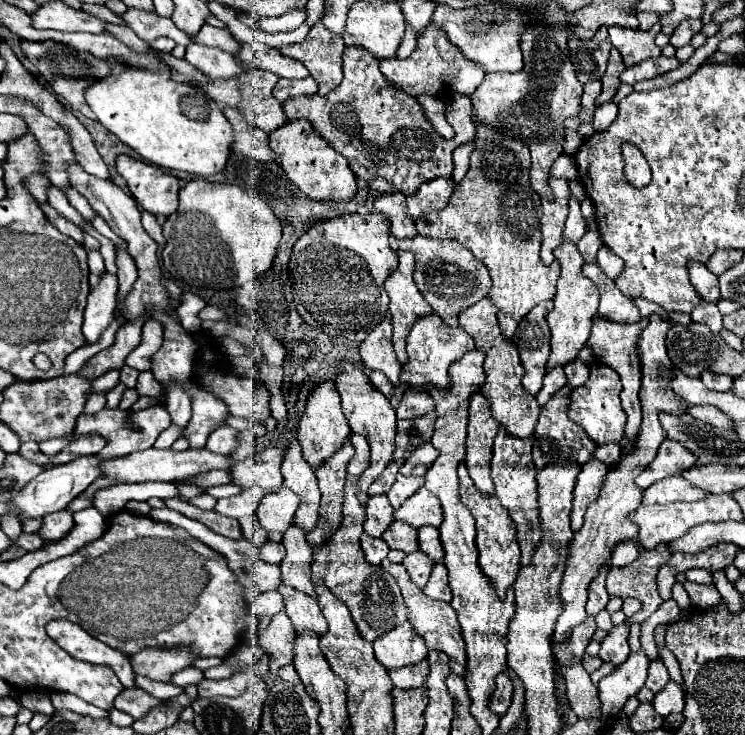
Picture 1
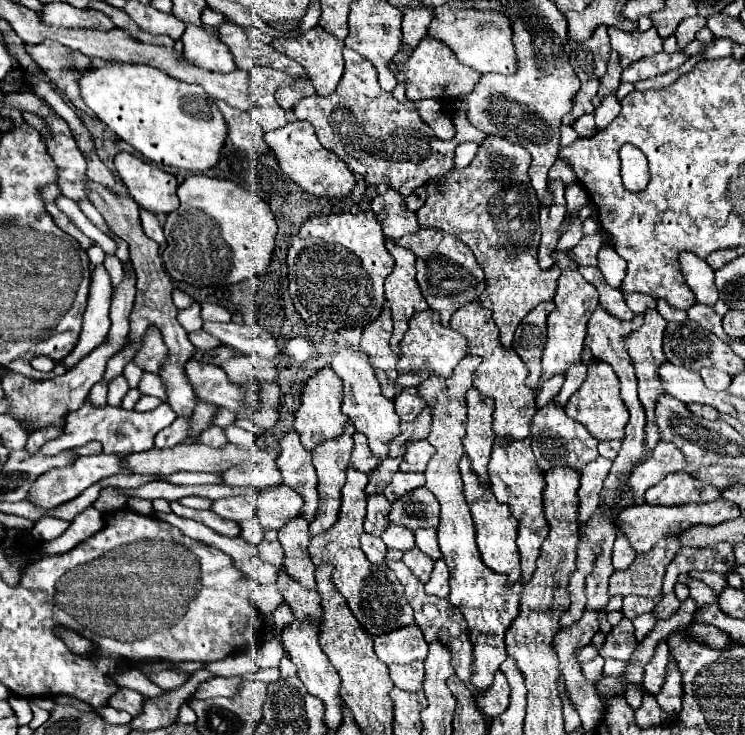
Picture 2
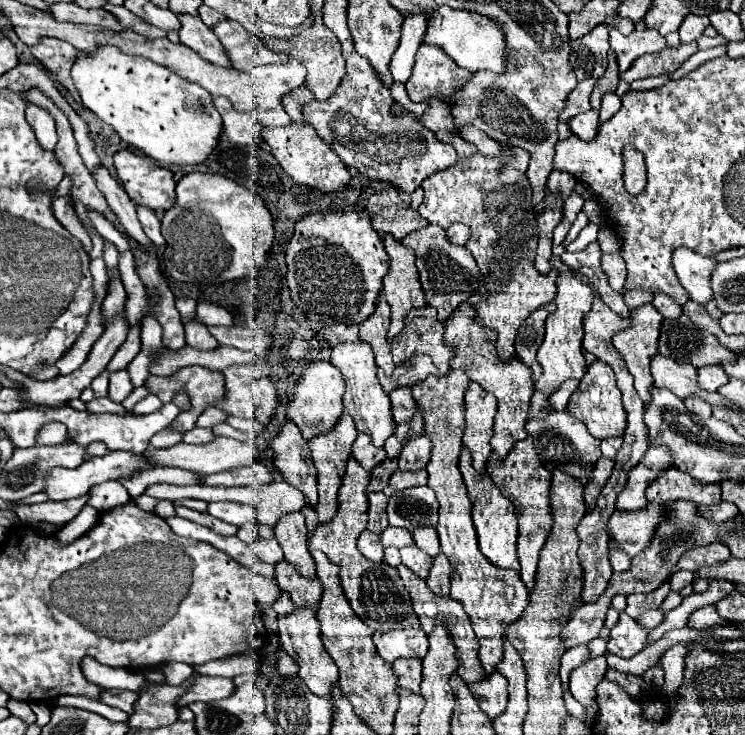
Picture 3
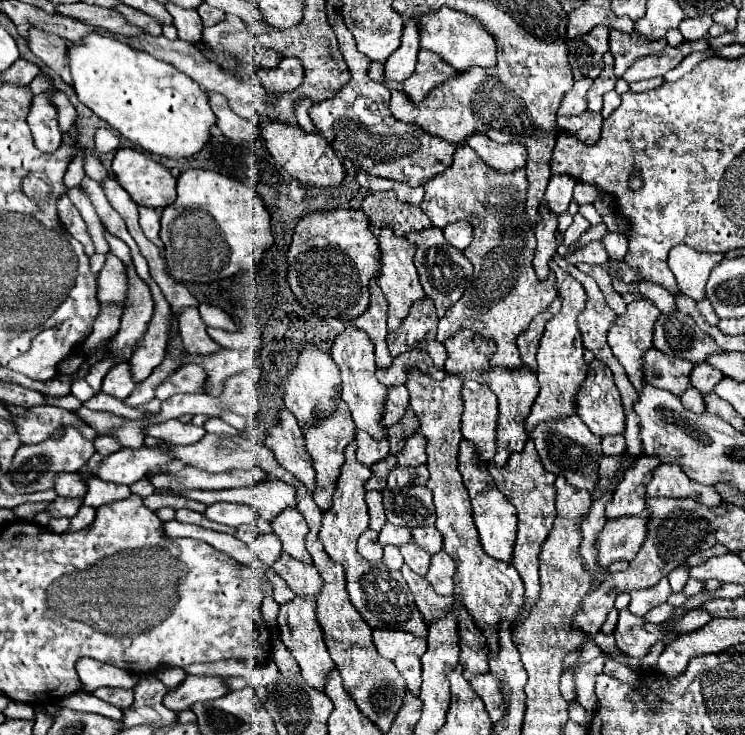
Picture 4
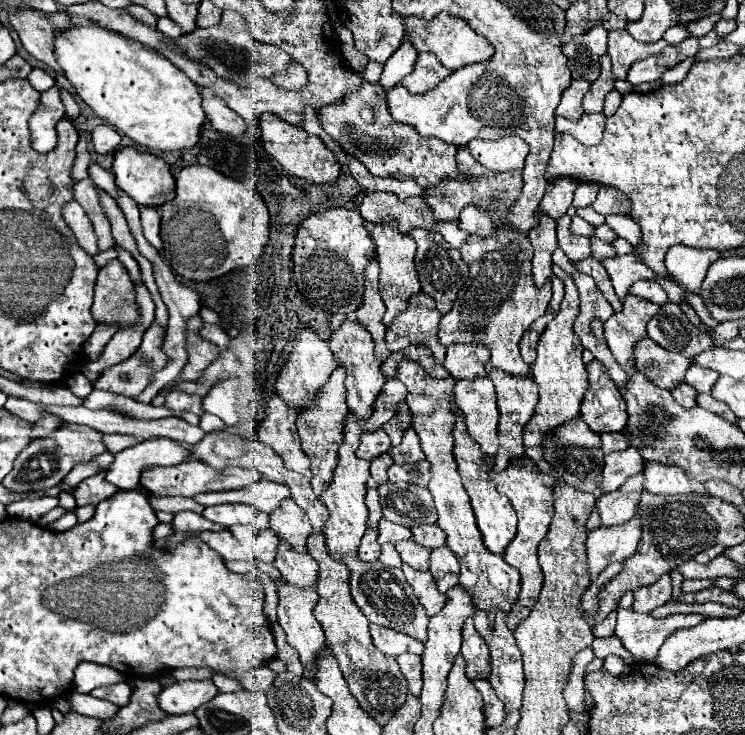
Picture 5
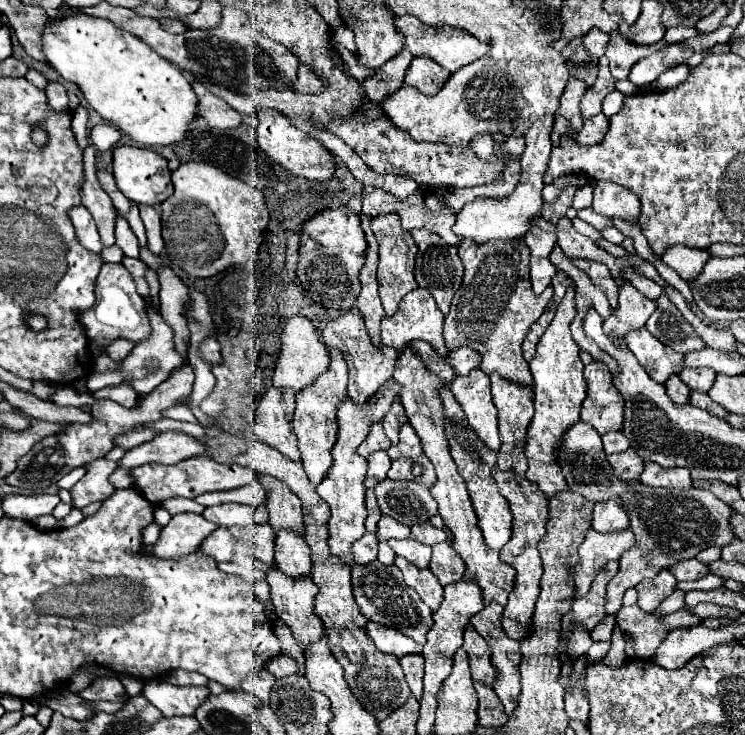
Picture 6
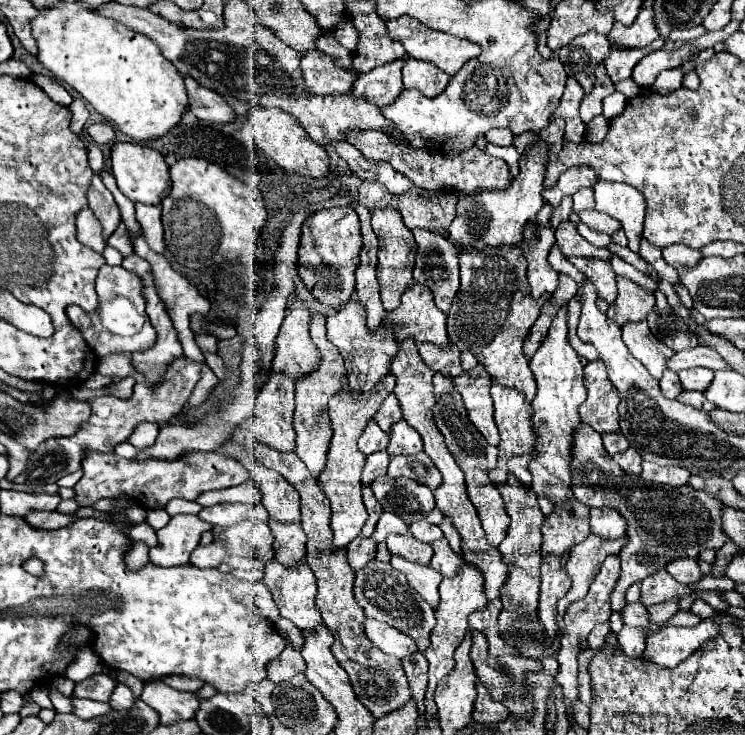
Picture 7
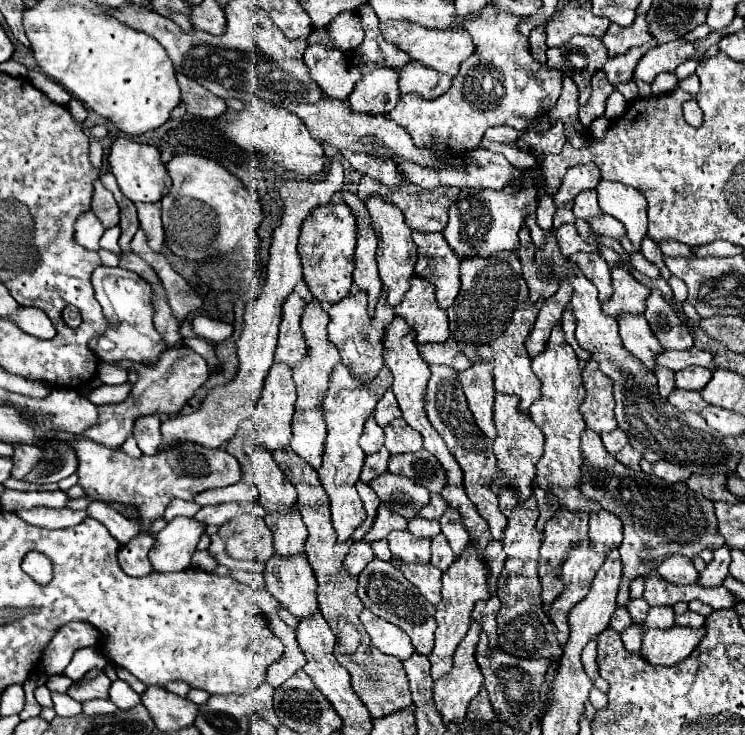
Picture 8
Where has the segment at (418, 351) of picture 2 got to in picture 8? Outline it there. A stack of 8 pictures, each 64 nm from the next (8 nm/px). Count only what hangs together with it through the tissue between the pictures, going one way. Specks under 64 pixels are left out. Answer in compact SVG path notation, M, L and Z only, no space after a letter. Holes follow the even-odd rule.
M412 276L410 290L404 294L402 302L394 306L394 316L406 320L406 324L414 332L416 344L446 342L446 338L450 336L448 316L436 304L434 286L418 276Z

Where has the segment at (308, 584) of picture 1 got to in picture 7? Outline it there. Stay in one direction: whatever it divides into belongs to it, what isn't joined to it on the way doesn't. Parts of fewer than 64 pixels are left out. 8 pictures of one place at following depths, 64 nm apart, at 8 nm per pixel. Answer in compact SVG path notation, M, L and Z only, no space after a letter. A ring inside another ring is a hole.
M256 464L250 468L252 482L262 490L262 504L274 522L300 522L300 496L274 470Z

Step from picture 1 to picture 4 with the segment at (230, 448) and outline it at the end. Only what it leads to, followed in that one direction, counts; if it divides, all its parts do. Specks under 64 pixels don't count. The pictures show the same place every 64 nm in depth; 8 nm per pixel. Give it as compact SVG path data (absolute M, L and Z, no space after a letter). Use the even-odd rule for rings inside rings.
M170 420L166 424L158 424L150 428L150 436L156 436L160 440L166 440L170 444L192 444L204 438L206 430L194 424L182 424L178 420Z

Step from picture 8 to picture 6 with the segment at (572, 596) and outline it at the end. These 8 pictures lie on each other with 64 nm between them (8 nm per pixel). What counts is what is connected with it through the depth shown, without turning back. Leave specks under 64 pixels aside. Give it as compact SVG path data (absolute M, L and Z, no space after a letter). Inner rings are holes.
M628 526L626 530L601 534L590 528L584 542L578 548L580 562L574 567L576 576L576 598L584 596L590 590L590 584L604 570L606 562L619 560L624 552L634 546L634 532Z

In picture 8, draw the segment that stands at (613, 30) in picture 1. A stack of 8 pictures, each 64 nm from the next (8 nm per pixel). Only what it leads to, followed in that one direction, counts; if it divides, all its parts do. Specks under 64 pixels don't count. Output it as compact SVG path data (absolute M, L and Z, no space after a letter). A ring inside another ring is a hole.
M650 40L650 42L644 44L644 46L630 48L630 52L624 52L624 54L618 54L618 56L608 58L608 62L604 64L604 72L606 72L608 80L610 80L610 84L616 86L616 84L620 84L620 82L632 80L632 74L634 74L636 64L638 64L640 58L642 58L652 46L656 46L656 44L658 44L656 40Z

